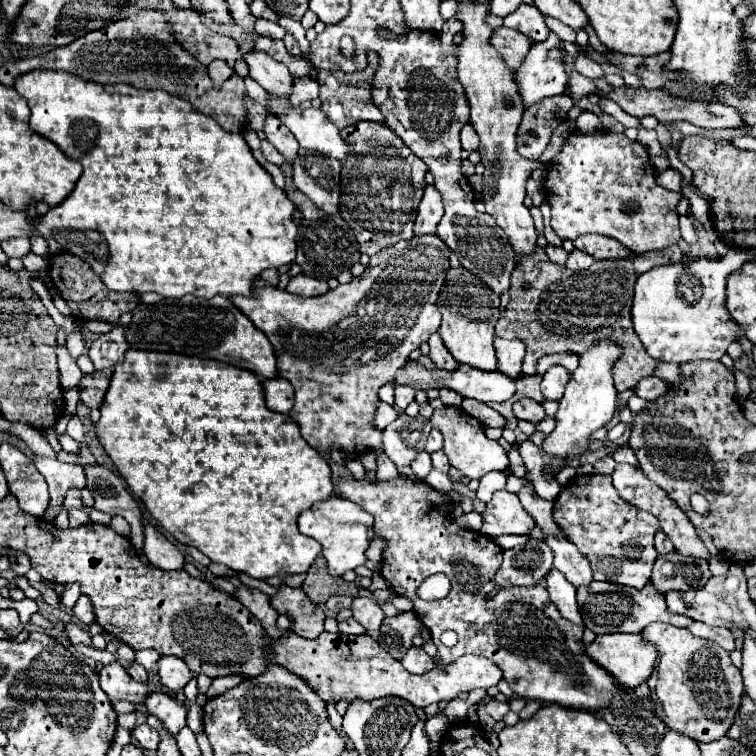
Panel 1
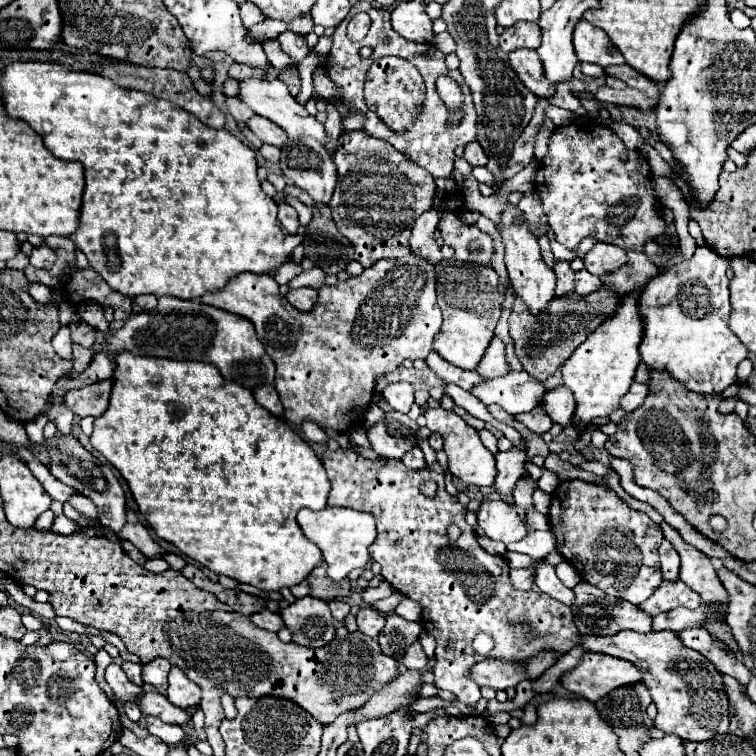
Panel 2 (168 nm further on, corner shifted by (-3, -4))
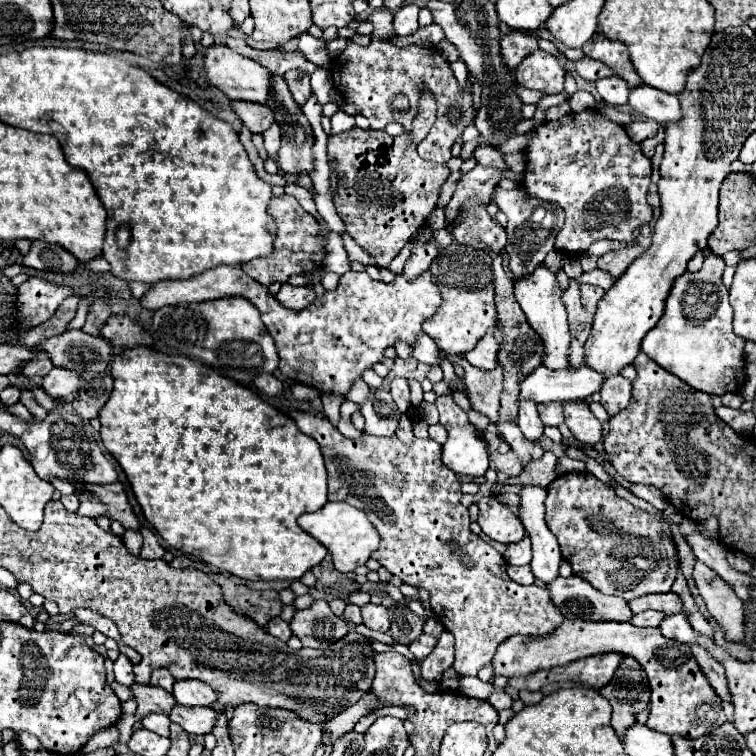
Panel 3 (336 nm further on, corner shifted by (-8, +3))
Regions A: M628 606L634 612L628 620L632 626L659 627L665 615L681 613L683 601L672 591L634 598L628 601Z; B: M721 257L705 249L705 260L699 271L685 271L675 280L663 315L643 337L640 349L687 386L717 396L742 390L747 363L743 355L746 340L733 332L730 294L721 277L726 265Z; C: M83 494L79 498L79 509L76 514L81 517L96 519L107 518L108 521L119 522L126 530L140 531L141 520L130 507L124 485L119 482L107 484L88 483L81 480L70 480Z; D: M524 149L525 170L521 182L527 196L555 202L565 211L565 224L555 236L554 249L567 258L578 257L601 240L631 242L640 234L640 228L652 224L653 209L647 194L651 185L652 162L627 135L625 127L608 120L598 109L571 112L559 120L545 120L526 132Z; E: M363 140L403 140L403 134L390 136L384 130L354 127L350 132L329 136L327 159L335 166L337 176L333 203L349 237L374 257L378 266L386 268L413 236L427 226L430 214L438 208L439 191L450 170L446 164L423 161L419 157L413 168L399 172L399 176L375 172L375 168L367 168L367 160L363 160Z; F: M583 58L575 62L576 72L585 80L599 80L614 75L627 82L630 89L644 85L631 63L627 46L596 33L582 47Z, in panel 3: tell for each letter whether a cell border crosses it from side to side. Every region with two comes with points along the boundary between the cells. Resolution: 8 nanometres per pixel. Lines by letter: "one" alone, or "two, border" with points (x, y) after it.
A: two, border (634, 613), (644, 609), (655, 609), (665, 614)
B: one
C: one
D: one
E: one
F: two, border (584, 54), (587, 53), (597, 58), (607, 65), (614, 74)

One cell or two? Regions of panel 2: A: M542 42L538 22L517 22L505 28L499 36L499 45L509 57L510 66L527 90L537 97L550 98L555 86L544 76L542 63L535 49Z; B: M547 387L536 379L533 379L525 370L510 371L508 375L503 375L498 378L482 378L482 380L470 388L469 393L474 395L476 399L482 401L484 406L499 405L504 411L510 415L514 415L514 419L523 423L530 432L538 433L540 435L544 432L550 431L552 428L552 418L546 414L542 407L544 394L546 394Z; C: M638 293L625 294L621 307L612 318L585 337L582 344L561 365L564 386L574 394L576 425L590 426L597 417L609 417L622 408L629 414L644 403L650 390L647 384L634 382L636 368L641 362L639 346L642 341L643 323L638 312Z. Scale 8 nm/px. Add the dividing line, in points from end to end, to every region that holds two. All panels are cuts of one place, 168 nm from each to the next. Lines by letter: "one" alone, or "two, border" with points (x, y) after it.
A: two, border (534, 50), (521, 47), (511, 50), (507, 54)
B: two, border (541, 405), (537, 405), (532, 410), (517, 412), (514, 415)
C: two, border (633, 381), (619, 399), (619, 407)

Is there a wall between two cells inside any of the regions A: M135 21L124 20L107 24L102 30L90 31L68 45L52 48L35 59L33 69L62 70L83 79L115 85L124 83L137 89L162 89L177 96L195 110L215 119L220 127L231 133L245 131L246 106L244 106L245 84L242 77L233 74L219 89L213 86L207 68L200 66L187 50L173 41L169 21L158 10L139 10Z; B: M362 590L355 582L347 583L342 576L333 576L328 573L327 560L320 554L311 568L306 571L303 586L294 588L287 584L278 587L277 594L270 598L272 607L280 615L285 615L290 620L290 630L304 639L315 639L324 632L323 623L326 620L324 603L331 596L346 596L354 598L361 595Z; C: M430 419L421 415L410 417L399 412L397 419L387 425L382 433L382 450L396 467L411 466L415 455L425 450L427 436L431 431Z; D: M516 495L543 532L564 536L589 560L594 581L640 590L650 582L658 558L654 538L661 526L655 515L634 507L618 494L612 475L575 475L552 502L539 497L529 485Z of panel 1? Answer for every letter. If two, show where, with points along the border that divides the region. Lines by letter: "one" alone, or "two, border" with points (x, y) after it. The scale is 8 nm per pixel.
A: one
B: two, border (301, 587), (309, 598), (322, 607)
C: one
D: two, border (552, 501), (552, 520), (564, 535)

